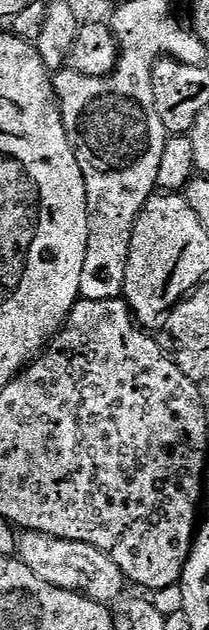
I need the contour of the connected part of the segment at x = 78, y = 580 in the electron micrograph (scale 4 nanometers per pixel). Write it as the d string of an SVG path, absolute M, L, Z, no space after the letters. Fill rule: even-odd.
M27 531L18 538L17 555L21 563L27 565L27 569L31 569L35 577L47 581L47 585L82 595L96 603L113 605L127 588L123 569L119 569L119 565L115 565L115 561L111 561L107 553L86 543L67 541L38 531Z

